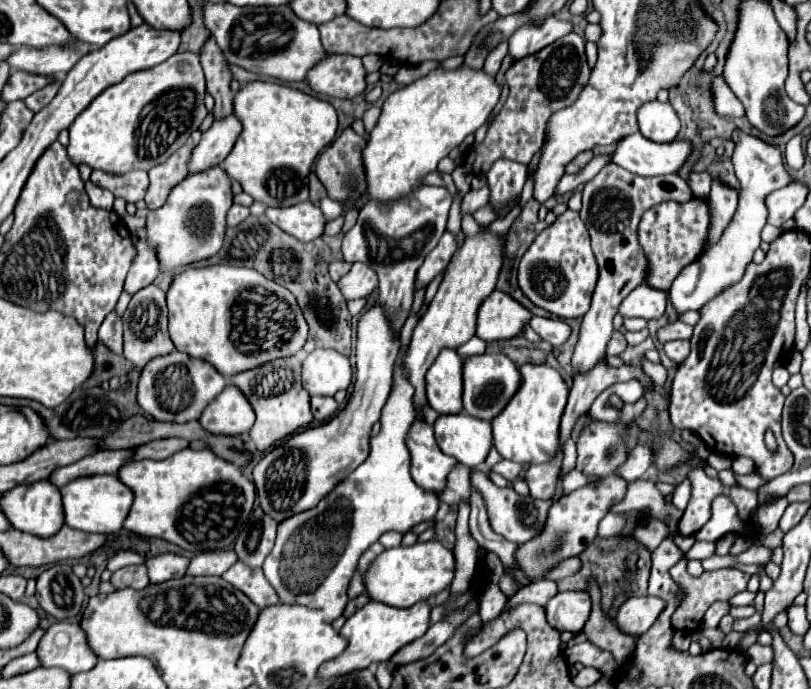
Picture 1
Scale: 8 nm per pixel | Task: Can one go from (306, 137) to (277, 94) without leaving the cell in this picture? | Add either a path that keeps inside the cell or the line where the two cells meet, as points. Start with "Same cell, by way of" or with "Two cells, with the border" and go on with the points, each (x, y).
Same cell, by way of (287, 115)

